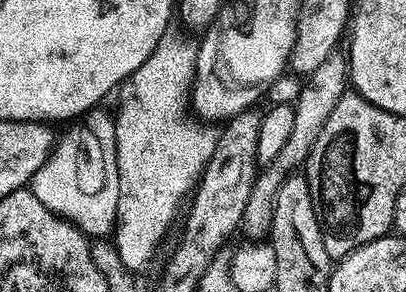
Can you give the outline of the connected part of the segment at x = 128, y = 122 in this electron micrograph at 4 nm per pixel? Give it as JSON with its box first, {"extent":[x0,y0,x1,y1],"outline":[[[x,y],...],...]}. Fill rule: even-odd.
{"extent":[113,29,218,271],"outline":[[[170,29],[161,37],[156,49],[131,76],[118,86],[115,108],[116,166],[119,174],[119,202],[116,207],[113,242],[126,267],[139,271],[152,257],[159,241],[168,231],[177,209],[186,195],[194,190],[202,171],[210,161],[213,143],[218,141],[193,141],[193,125],[179,121],[183,117],[183,95],[191,69],[198,57],[196,44],[185,39],[181,32]]]}

